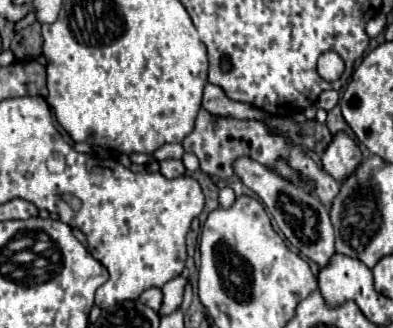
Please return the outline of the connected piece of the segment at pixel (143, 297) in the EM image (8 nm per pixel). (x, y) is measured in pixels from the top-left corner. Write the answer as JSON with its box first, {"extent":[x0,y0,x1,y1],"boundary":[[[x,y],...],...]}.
{"extent":[140,288,162,310],"boundary":[[[148,288],[148,290],[144,290],[140,294],[140,302],[150,306],[152,310],[158,310],[158,306],[162,304],[162,292],[160,292],[160,288]]]}

